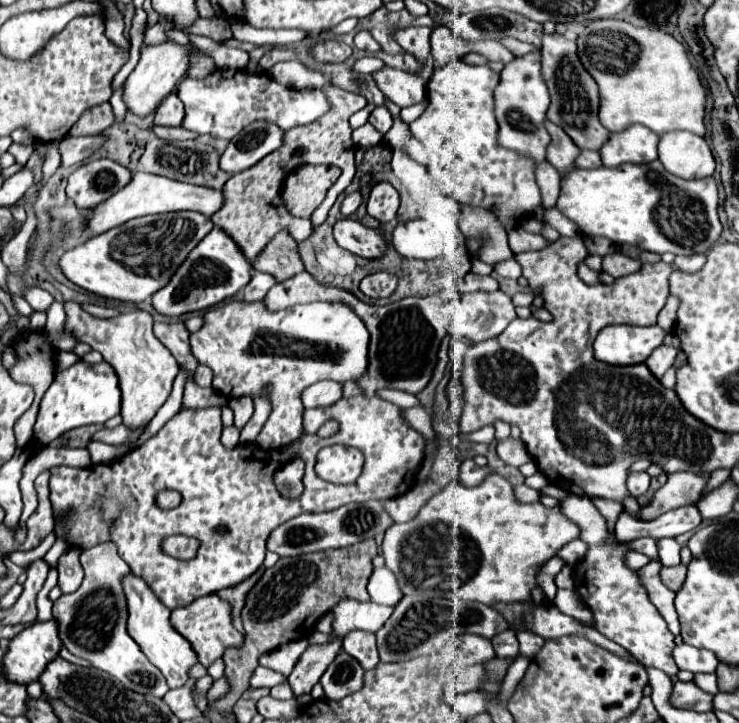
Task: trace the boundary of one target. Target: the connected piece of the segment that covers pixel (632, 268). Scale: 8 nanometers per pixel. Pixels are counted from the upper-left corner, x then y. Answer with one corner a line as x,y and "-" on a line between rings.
611,253
603,257
603,271
617,277
625,277
629,273
635,273
639,269
639,261
625,257
623,253

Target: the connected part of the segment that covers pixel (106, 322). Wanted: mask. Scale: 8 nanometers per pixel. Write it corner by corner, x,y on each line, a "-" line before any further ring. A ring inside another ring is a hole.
65,301
67,311
67,331
71,331
79,341
89,343
95,351
103,355
103,359
113,365
119,375
119,387
123,393
121,417
125,427
139,429
147,421
153,419
157,409
171,395
171,385
179,373
179,365
175,363
169,349
153,335
153,319
147,311
131,311
121,313
111,319
99,319
81,309
75,301

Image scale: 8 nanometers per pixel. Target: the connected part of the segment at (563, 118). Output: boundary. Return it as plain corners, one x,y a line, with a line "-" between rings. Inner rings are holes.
557,33
545,35
541,47
541,67
551,93
551,107
547,113
549,121
559,125
579,149
601,149
611,133
599,121
599,87
579,61
577,45

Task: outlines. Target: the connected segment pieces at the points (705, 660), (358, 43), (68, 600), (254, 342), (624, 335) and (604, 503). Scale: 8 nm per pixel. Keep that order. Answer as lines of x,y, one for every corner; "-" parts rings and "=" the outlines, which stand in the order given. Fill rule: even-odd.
677,645
673,651
673,659
679,669
691,671
691,673
715,673
719,661
709,653
707,649
697,649
691,645
=
363,30
357,33
354,38
354,45
360,50
364,50
371,53
377,53
381,49
376,46
378,44
369,34
371,33
368,30
=
113,541
99,543
81,553
81,565
85,569
85,579
75,593
61,595
55,603
55,619
61,625
63,645
79,657
91,661
93,667
119,679
127,689
137,693
151,693
163,697
169,687
161,671
149,663
139,645
127,635
127,609
125,593
121,589
121,577
129,573
129,565
119,557
117,545
=
229,301
229,303
223,303
221,307
215,307
215,309
209,309
205,313
205,325
197,331
197,333
191,333
189,338
191,351
193,355
197,357
197,361
201,365
207,365
211,371
213,371
213,387
225,395
227,399
231,397
267,397
269,403
271,403
271,413
269,413
269,419
267,423
263,425
260,434
256,438
256,446
260,449
281,449
293,441
297,441
305,431
303,431
303,403
301,403
301,393
305,387
317,383
317,381
323,381
323,379
333,379
333,381
357,381
361,379
365,373
367,373
367,367
369,367
369,359
367,359
367,351
369,351
369,331
365,329
365,323
355,315
355,311
345,305
345,303
327,303
327,301
315,301
315,303
305,303
305,305
293,305
293,307
287,307
287,309
279,309
279,311
269,311
265,307
263,301
255,301
255,303
247,303
247,301
=
609,325
605,327
595,343
595,359
609,365
637,365
643,363
653,349
665,339
665,331
659,325
631,327
631,325
=
593,498
592,502
603,517
605,517
607,524
609,524
609,531
614,533
614,526
620,513
623,511
623,505
620,502
602,498

